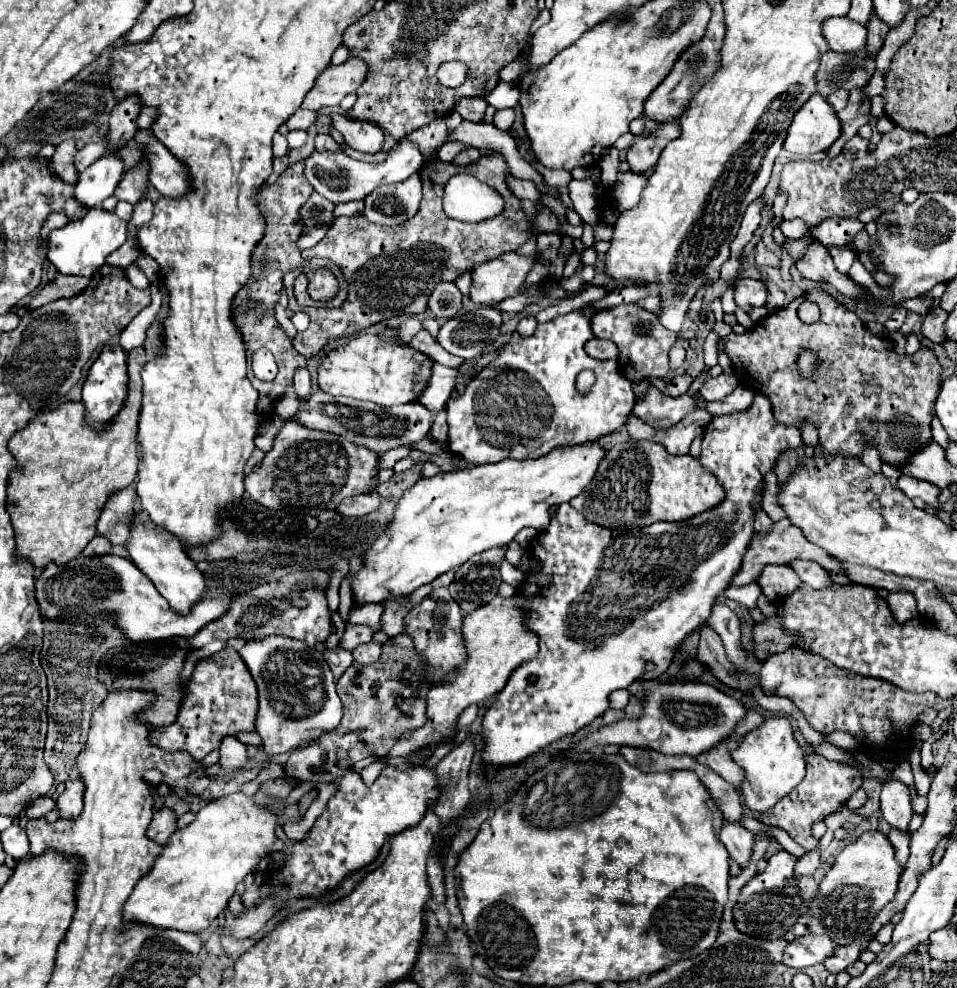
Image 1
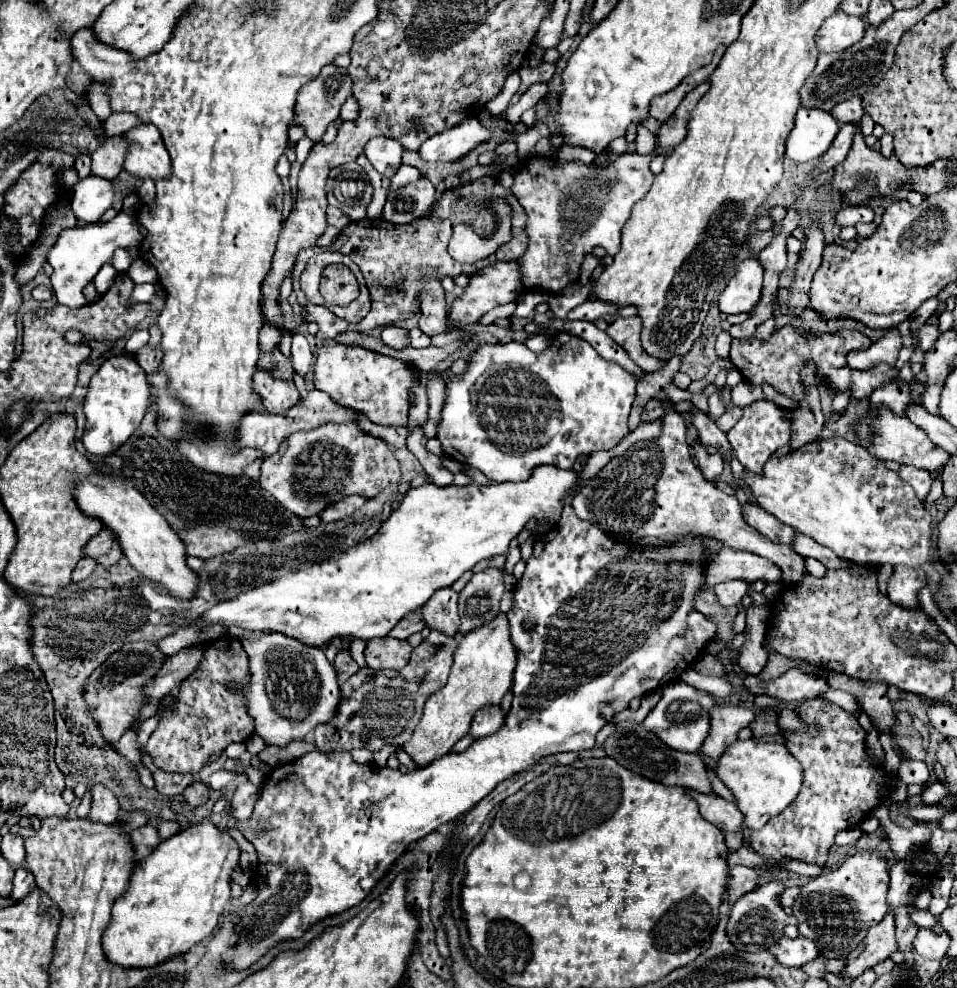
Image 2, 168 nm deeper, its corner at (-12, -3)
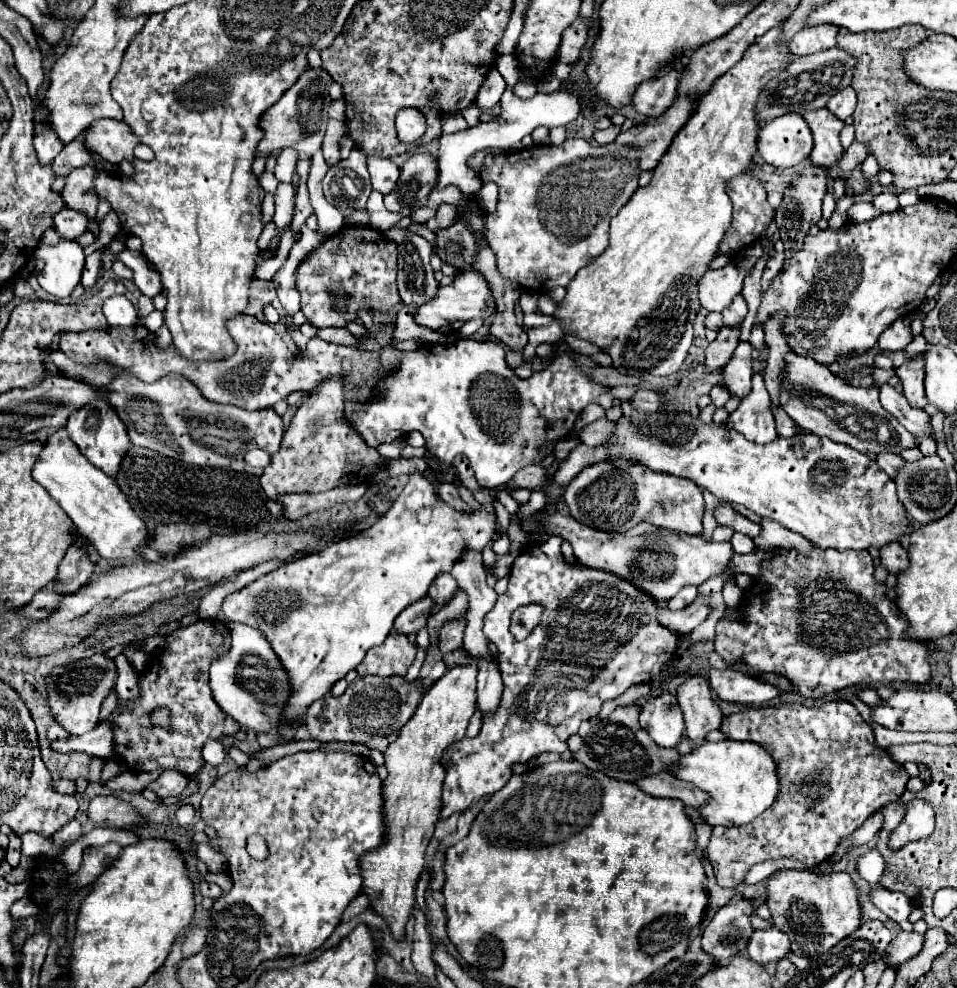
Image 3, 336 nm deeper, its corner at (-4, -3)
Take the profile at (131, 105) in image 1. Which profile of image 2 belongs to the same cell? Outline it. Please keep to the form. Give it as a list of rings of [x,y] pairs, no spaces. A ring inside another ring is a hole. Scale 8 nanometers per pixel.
[[[126,135],[106,137],[106,141],[92,153],[92,173],[116,179],[118,173],[124,169],[124,159],[130,151],[130,139]]]

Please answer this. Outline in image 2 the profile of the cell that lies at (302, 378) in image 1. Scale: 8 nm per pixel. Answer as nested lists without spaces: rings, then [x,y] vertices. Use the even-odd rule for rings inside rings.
[[[296,333],[292,339],[292,367],[300,377],[306,377],[312,367],[312,349],[304,335]]]

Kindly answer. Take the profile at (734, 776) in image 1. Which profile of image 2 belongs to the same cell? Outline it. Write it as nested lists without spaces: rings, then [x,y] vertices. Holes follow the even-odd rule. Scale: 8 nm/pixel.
[[[718,703],[710,711],[710,717],[712,717],[710,735],[706,737],[700,751],[706,759],[716,763],[722,757],[724,749],[728,745],[732,745],[734,741],[738,741],[738,731],[748,727],[750,721],[756,719],[756,713],[752,709],[746,709],[746,707]]]

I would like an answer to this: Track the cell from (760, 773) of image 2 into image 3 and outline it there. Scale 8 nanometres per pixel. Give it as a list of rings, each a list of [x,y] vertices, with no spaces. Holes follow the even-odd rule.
[[[724,739],[720,743],[704,743],[688,755],[680,755],[678,767],[674,767],[674,777],[696,785],[710,795],[710,801],[698,809],[698,813],[712,827],[750,823],[764,813],[778,795],[778,775],[772,757],[760,745],[750,741]]]

